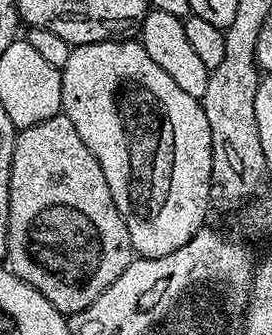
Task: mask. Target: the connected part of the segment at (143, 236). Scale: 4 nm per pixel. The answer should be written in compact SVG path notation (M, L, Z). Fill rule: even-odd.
M111 40L109 42L89 42L86 46L76 46L71 49L68 64L61 67L62 72L62 109L61 113L72 120L76 132L80 132L80 140L88 144L88 152L100 160L100 168L104 172L104 180L108 180L108 192L112 192L112 200L124 220L128 224L128 236L134 245L135 255L144 258L168 256L168 252L176 252L176 248L188 244L196 232L207 225L206 213L212 210L210 201L210 181L212 180L212 128L208 128L208 116L204 116L204 108L199 99L188 96L188 92L172 81L172 76L148 56L142 47L141 41L126 42L130 40Z

